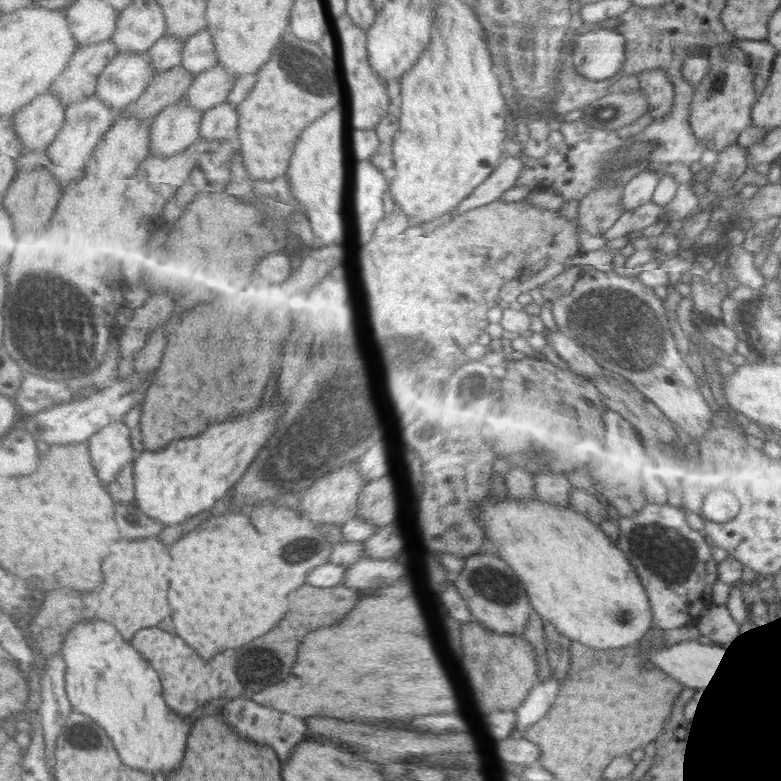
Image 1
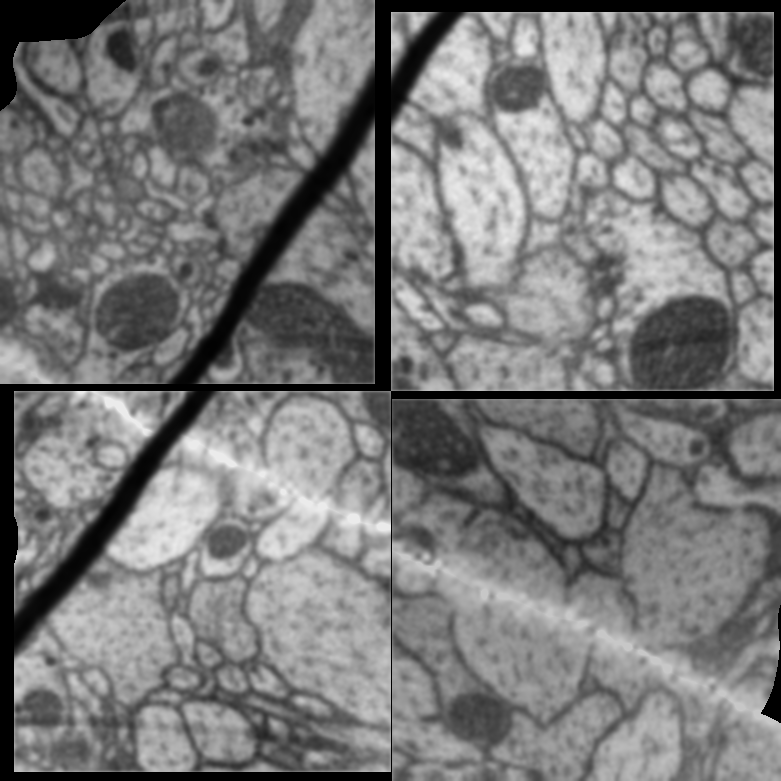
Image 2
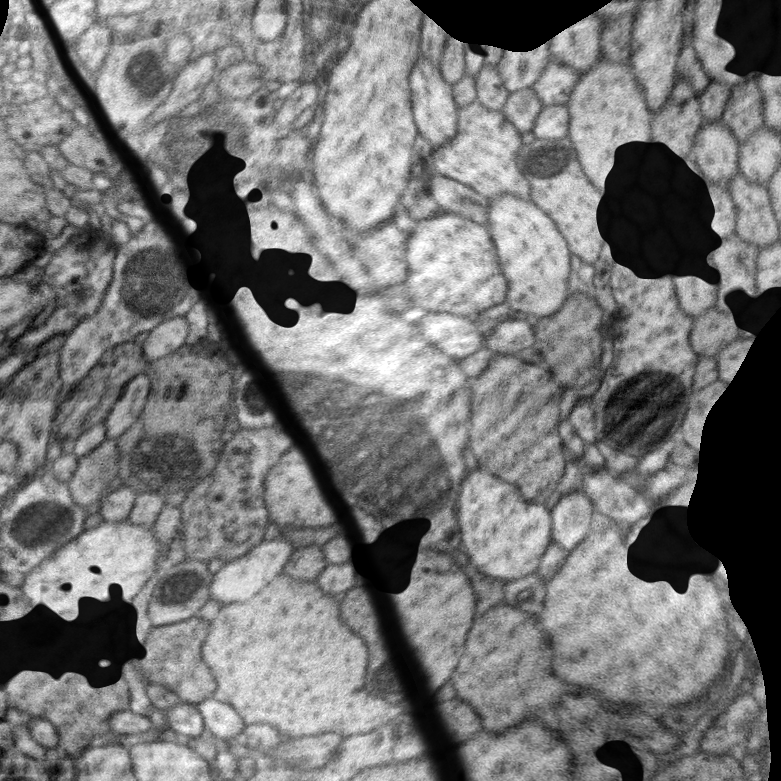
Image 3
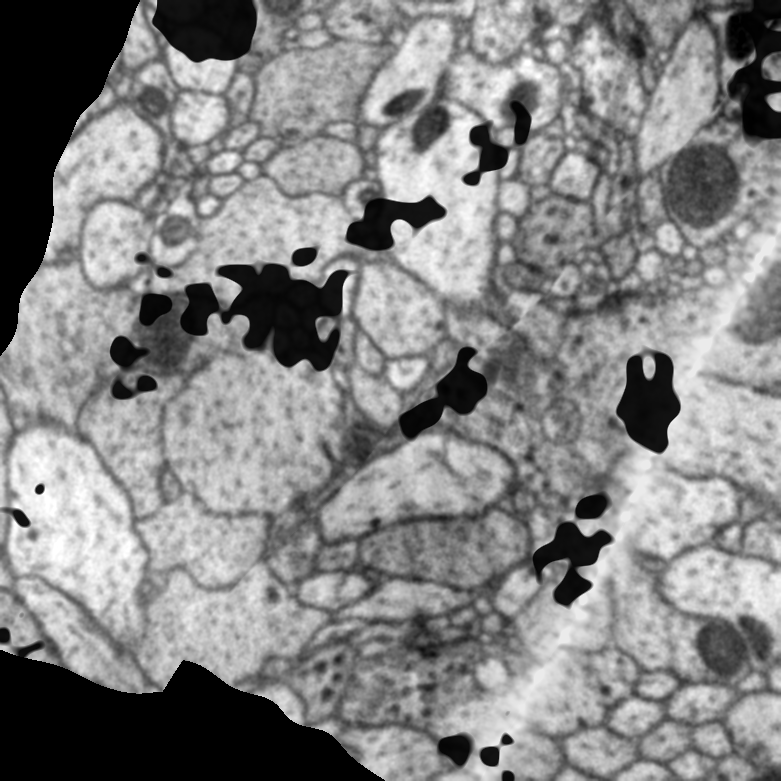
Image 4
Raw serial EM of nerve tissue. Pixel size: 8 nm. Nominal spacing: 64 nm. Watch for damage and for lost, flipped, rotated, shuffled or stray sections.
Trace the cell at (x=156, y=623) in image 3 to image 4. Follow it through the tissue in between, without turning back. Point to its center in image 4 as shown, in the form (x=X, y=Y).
(x=362, y=195)

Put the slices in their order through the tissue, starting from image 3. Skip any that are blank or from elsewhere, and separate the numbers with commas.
3, 2, 1, 4

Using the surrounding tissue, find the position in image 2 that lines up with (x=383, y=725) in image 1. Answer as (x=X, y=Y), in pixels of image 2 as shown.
(x=348, y=719)

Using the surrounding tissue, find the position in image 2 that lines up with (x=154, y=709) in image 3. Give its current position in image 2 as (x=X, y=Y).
(x=200, y=667)

